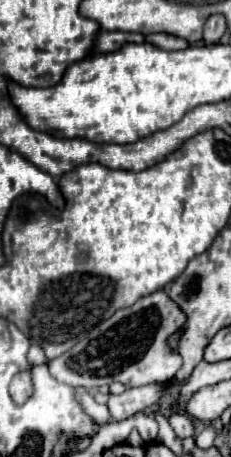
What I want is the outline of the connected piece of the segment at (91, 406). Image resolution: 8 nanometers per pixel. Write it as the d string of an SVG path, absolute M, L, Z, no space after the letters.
M78 388L78 398L80 398L80 402L84 404L86 412L88 412L98 424L108 424L108 422L114 420L114 418L110 416L110 410L108 410L106 406L98 404L98 402L92 398L92 394L88 394L88 390Z

